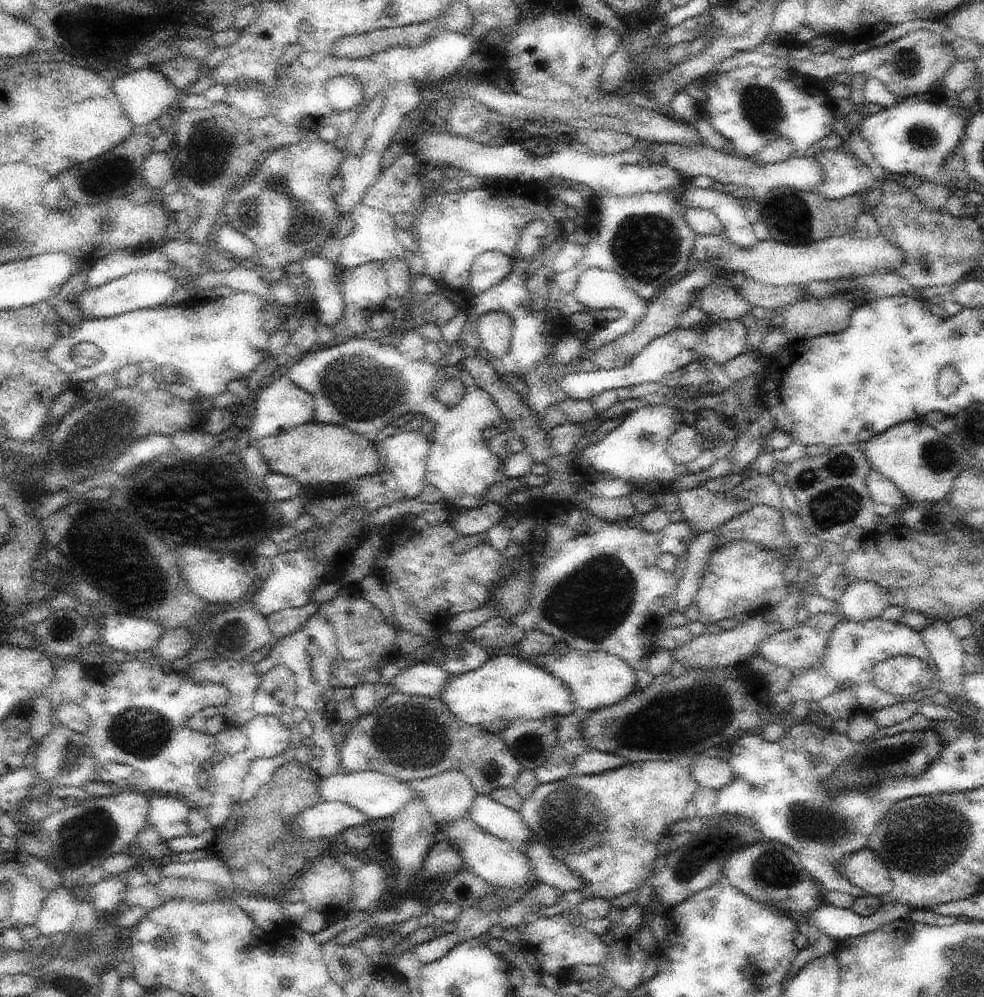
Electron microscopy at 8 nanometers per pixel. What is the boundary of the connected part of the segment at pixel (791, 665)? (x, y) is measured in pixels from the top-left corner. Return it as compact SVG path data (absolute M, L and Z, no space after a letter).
M842 610L837 613L817 613L810 614L805 623L798 623L790 630L779 630L773 635L767 636L765 641L758 645L758 650L754 657L760 656L764 660L771 662L774 668L786 667L795 673L799 668L810 668L816 666L821 661L822 653L825 654L828 646L830 633L837 627L838 621L844 618Z

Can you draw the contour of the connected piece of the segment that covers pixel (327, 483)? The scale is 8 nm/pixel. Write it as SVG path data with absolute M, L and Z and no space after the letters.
M316 420L291 428L278 436L264 437L256 444L268 463L270 473L295 478L308 493L320 488L336 490L348 481L376 474L382 468L380 455L373 441L349 428Z

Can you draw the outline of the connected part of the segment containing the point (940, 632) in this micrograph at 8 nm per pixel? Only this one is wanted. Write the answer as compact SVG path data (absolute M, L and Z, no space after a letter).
M935 620L921 632L924 644L941 676L940 691L960 695L963 683L964 651L961 640L950 628L949 621Z

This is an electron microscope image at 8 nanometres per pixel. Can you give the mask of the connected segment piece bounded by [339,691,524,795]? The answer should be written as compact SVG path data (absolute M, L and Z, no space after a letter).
M398 691L388 696L376 710L352 723L346 740L339 749L344 772L378 771L406 783L430 778L444 771L459 770L470 779L478 795L489 795L493 790L513 787L524 769L500 734L489 732L482 725L469 725L459 721L439 698L411 697Z

